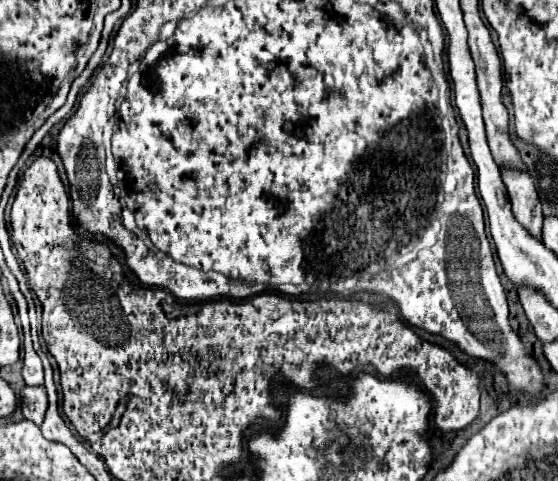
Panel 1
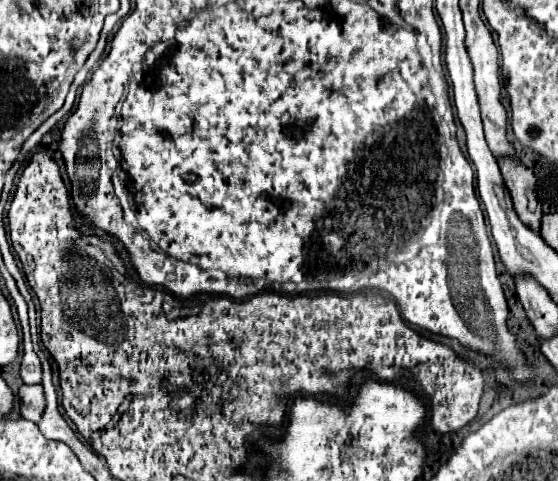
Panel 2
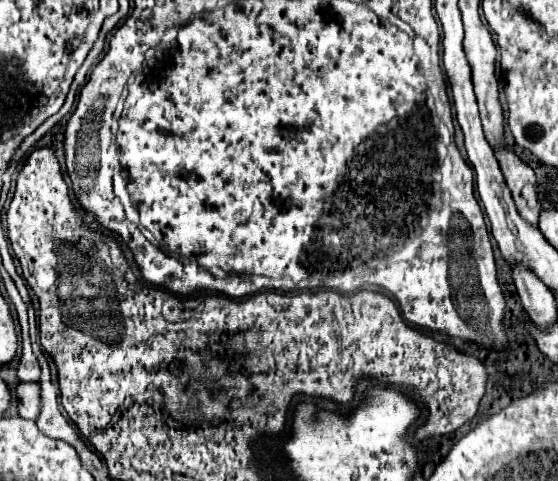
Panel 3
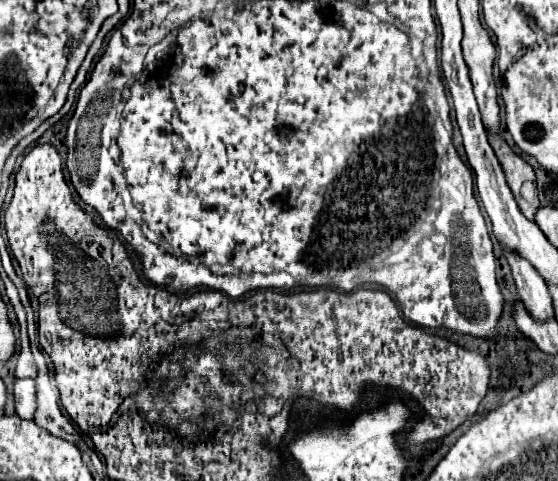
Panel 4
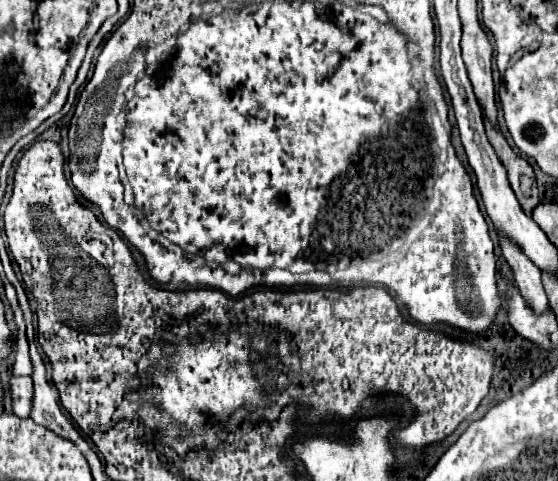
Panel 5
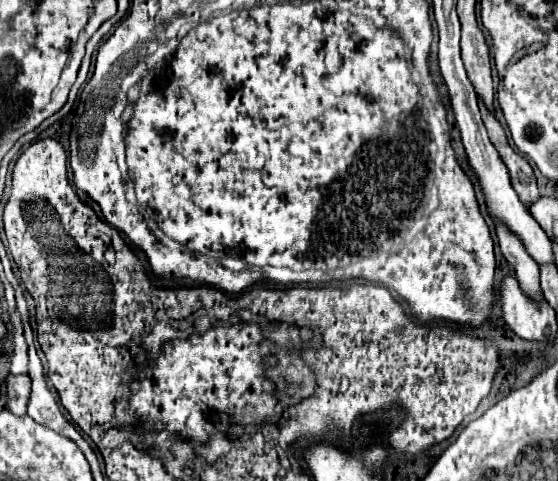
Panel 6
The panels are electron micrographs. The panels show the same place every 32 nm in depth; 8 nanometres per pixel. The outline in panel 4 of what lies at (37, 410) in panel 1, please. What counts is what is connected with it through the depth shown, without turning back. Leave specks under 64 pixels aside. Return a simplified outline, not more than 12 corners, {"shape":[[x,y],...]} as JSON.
{"shape":[[14,382],[14,402],[20,418],[34,418],[36,382]]}

